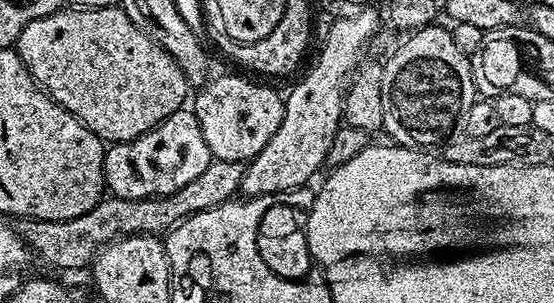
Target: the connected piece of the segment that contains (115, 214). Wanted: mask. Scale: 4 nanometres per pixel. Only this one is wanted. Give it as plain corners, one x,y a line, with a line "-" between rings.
211,159
208,167
204,167
204,175
196,175
196,179
192,179
192,183
180,187
180,191
176,191
170,197
149,197
148,199
133,201
110,195
99,201
96,207
92,207
92,211
88,211
84,215
76,215
76,219
68,219
67,221
19,220
16,225
16,232
22,238
27,250
33,256
35,253
40,260
47,261
48,264
55,265
58,269
82,269
85,265
87,268
103,247
109,245
111,241
117,241
119,237
162,235
186,220
187,217
196,215
200,211
208,211
212,207
220,207
226,201
237,198
242,187
245,170
246,165
240,161
215,161

